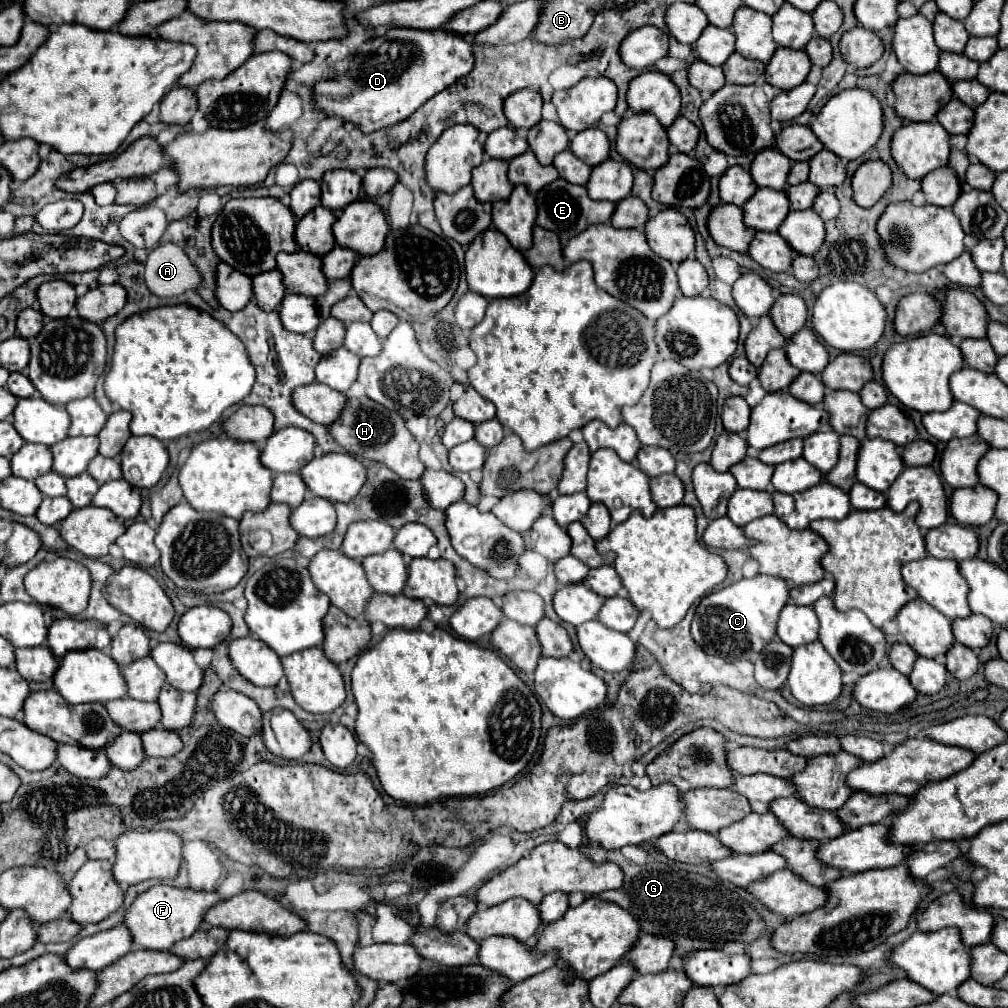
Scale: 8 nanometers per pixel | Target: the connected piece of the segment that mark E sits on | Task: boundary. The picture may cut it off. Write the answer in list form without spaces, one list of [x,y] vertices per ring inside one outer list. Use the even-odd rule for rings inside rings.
[[[557,179],[557,181],[549,183],[547,187],[543,187],[537,193],[537,207],[539,207],[537,225],[557,233],[563,243],[567,243],[577,233],[585,231],[593,223],[607,223],[611,219],[613,211],[615,211],[615,203],[593,201],[587,195],[587,189],[583,185],[573,185],[573,183],[565,181],[565,179]]]

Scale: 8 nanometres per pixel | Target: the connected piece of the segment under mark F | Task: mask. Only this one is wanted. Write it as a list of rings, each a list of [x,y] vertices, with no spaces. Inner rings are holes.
[[[161,883],[137,895],[137,899],[125,911],[123,925],[129,929],[131,939],[137,947],[147,951],[167,951],[169,945],[191,937],[201,927],[205,909],[213,907],[217,901],[221,901],[221,897],[215,891],[201,893],[193,889],[175,889]]]

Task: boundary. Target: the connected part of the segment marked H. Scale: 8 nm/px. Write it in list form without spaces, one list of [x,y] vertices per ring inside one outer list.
[[[369,397],[363,399],[349,399],[347,407],[343,411],[343,417],[339,417],[337,423],[329,427],[333,439],[351,455],[381,461],[385,467],[393,469],[403,479],[421,479],[425,465],[419,459],[419,443],[405,427],[405,421],[399,413],[393,413],[385,409],[383,405],[377,405]]]

